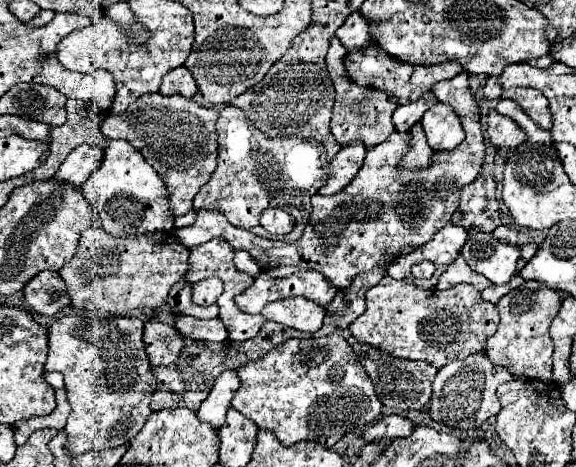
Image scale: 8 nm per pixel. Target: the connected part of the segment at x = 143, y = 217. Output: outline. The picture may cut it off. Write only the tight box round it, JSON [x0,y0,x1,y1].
[82,141,174,237]

